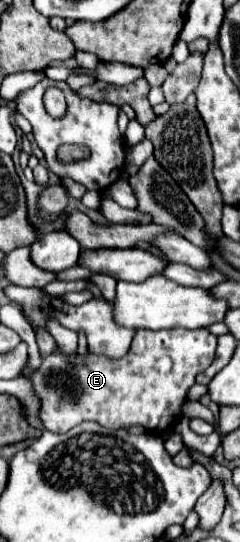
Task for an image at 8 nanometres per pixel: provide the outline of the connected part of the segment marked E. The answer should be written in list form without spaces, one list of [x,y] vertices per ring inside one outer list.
[[[138,329],[129,353],[121,359],[107,359],[105,355],[95,355],[91,351],[87,355],[67,355],[57,349],[51,355],[41,357],[39,369],[29,369],[29,365],[25,365],[21,375],[31,379],[33,391],[41,401],[39,419],[51,433],[67,433],[83,421],[97,421],[109,429],[139,425],[147,433],[163,437],[163,433],[171,431],[181,419],[187,391],[196,383],[197,373],[211,365],[215,347],[217,337],[207,329]]]

